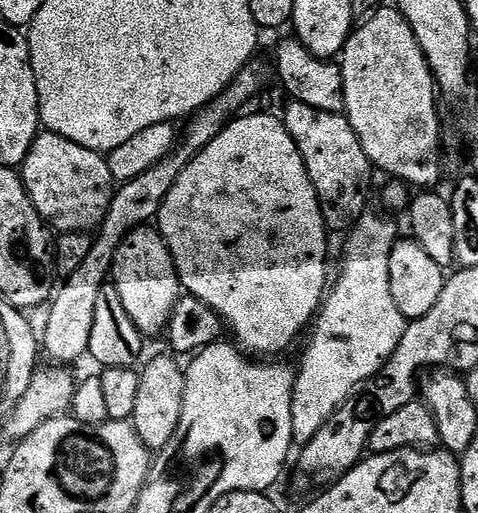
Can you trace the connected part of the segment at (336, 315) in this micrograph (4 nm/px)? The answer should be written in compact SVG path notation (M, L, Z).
M368 209L355 222L347 239L347 252L343 255L343 268L339 271L339 280L334 280L329 294L323 300L323 306L313 323L315 336L307 343L307 352L303 360L297 363L295 372L295 388L293 389L293 437L295 443L308 443L333 417L335 410L361 385L366 379L373 379L378 371L393 357L393 349L401 345L401 337L405 333L408 320L397 309L397 301L393 301L393 289L389 289L389 257L396 243L401 238L399 227L382 210Z

